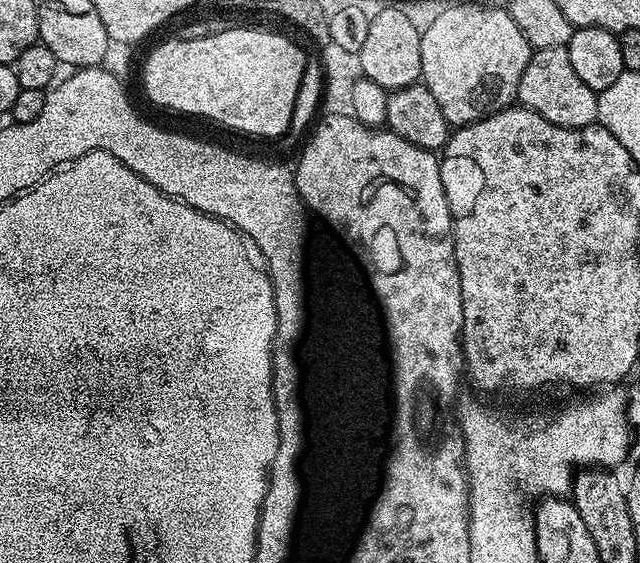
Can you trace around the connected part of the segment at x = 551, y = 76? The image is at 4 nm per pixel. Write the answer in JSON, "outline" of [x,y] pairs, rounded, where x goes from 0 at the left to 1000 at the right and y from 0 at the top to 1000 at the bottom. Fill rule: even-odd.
{"outline":[[[883,80],[830,92],[825,119],[819,119],[819,133],[813,133],[806,179],[814,192],[828,194],[856,218],[881,229],[909,229],[934,215],[934,167],[900,133]]]}

